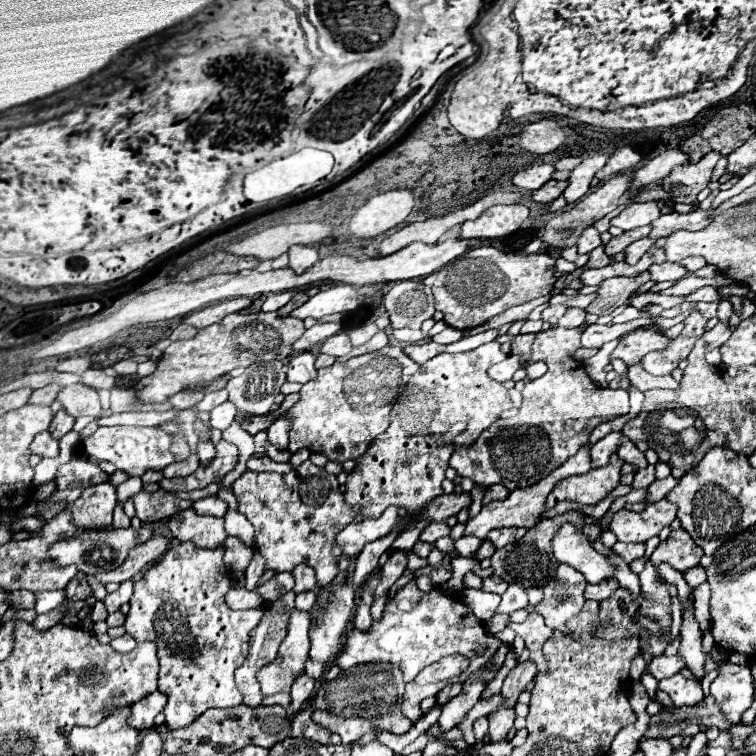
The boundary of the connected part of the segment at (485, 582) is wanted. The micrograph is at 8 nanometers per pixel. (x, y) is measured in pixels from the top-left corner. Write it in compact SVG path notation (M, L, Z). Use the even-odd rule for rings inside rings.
M491 576L485 579L482 579L482 590L486 592L496 593L502 595L507 590L509 584L498 576Z

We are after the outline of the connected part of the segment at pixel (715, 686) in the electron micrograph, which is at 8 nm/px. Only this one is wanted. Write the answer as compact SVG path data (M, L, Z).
M723 664L719 676L711 684L711 696L731 722L739 722L741 714L751 706L754 697L754 679L749 666Z

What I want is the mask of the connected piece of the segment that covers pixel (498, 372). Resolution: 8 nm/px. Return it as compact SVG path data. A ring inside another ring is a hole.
M511 354L511 356L507 356L503 362L491 366L491 368L487 370L487 374L489 374L493 380L497 380L497 382L507 382L507 380L513 378L513 374L515 374L517 370L519 370L519 358Z

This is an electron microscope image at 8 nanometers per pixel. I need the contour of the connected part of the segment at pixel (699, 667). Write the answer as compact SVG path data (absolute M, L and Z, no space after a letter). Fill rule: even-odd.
M693 602L683 608L683 624L681 624L681 632L679 632L679 638L681 638L679 656L683 658L685 668L689 668L697 680L703 680L705 678L703 666L705 666L707 654L703 652L703 646L701 646L703 634L699 630L699 622L695 620L693 612L695 612Z

